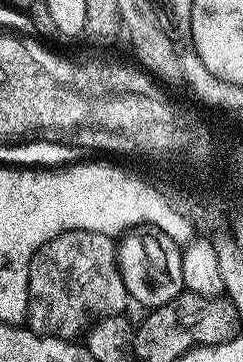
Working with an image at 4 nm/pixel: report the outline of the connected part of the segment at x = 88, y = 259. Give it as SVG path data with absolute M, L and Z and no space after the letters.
M67 231L52 237L37 251L29 265L28 328L40 337L73 339L76 338L76 333L84 334L94 321L99 321L102 317L124 314L125 304L130 304L131 298L125 290L121 266L117 263L118 252L114 238L95 231Z

